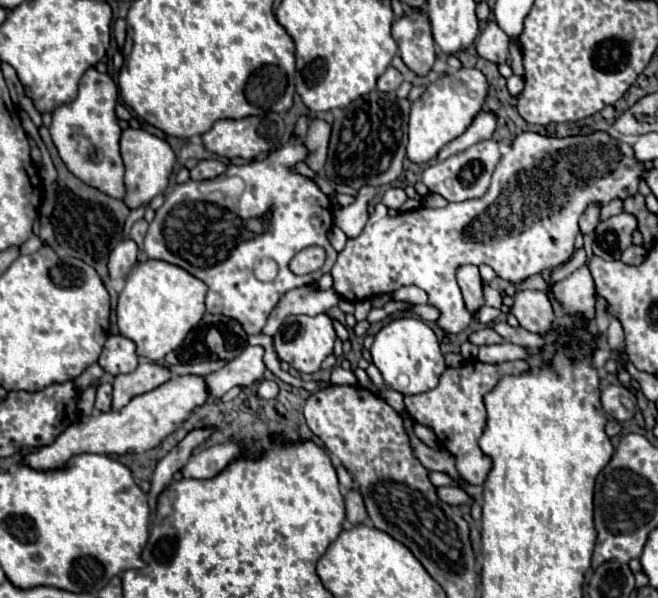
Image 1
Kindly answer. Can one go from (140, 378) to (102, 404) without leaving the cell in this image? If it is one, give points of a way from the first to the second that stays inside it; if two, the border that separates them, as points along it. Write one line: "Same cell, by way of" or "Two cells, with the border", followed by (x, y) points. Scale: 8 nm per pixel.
Two cells, with the border (111, 380), (113, 383), (111, 409)

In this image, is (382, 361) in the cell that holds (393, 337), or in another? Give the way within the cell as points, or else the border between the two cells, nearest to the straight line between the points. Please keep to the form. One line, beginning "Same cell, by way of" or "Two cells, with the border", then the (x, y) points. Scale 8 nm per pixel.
Same cell, by way of (388, 349)

